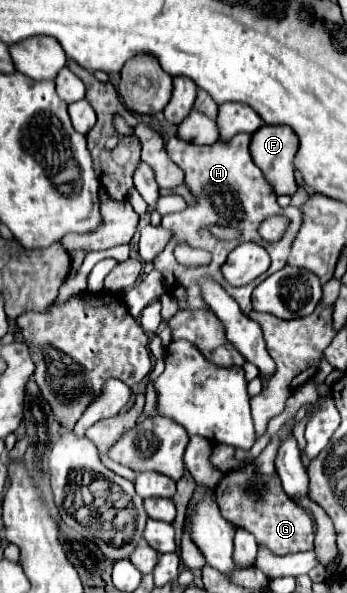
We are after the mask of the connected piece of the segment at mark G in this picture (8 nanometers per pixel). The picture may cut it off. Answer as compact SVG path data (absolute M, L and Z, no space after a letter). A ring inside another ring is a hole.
M273 435L271 443L249 467L227 473L215 489L217 503L221 507L221 515L227 521L231 521L235 527L243 527L249 533L253 533L257 543L267 545L275 555L311 551L315 533L313 517L305 509L299 509L299 505L293 503L289 495L285 495L273 463L277 447L279 447L279 435Z

